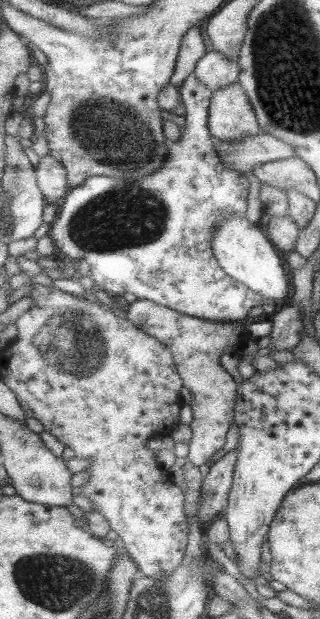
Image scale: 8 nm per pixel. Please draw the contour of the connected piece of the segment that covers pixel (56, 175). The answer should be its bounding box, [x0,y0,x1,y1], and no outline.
[38,154,72,204]

